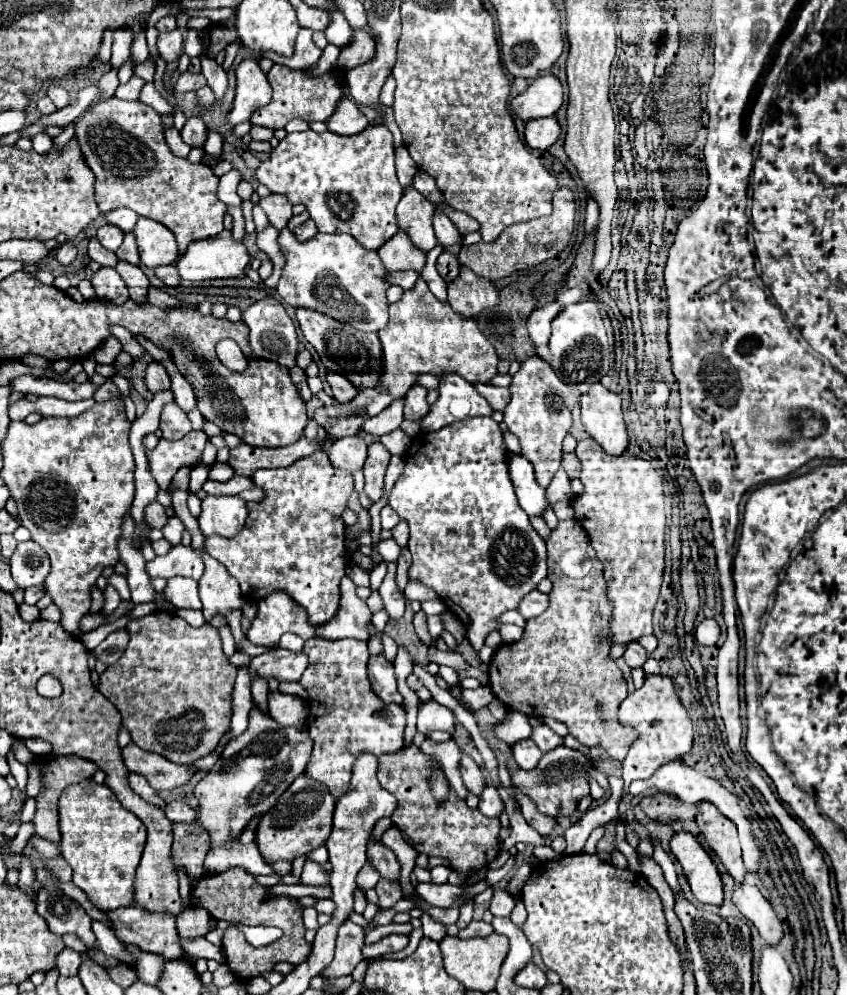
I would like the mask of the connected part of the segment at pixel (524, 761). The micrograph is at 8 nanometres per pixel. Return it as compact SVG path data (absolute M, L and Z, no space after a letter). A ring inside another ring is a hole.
M531 739L519 741L511 749L513 749L513 757L515 757L515 761L519 763L521 769L535 769L535 765L539 763L539 757L543 757L539 747Z

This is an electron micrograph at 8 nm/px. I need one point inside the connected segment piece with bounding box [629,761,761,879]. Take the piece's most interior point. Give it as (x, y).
(692, 787)

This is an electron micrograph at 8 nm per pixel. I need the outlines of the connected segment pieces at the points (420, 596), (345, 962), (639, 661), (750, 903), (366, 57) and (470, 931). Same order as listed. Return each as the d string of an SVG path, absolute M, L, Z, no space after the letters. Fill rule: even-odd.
M409 581L405 587L405 595L407 599L415 599L415 601L429 601L429 599L437 599L437 593L429 587L425 587L419 581Z
M347 921L339 927L337 935L337 947L335 957L323 973L319 973L325 979L337 979L343 975L351 975L351 971L357 967L357 963L363 959L361 947L365 945L365 931L361 925L355 925L353 921Z
M633 641L633 643L629 643L629 647L627 647L623 657L625 657L627 665L631 669L635 669L635 667L643 667L643 663L647 661L647 651L637 641Z
M737 885L733 893L733 903L737 905L739 913L759 929L765 943L779 945L779 941L783 939L783 923L755 885Z
M353 29L353 31L355 31L353 43L349 47L341 49L341 55L339 55L339 61L337 61L337 67L341 67L341 69L353 69L357 65L371 61L371 57L375 57L373 39L361 29Z
M471 921L463 931L459 931L461 939L469 939L469 937L487 937L493 933L493 927L485 921Z

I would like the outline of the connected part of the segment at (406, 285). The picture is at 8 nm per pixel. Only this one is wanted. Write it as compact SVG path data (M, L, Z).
M395 271L395 285L403 289L413 289L417 281L417 273L413 271Z

